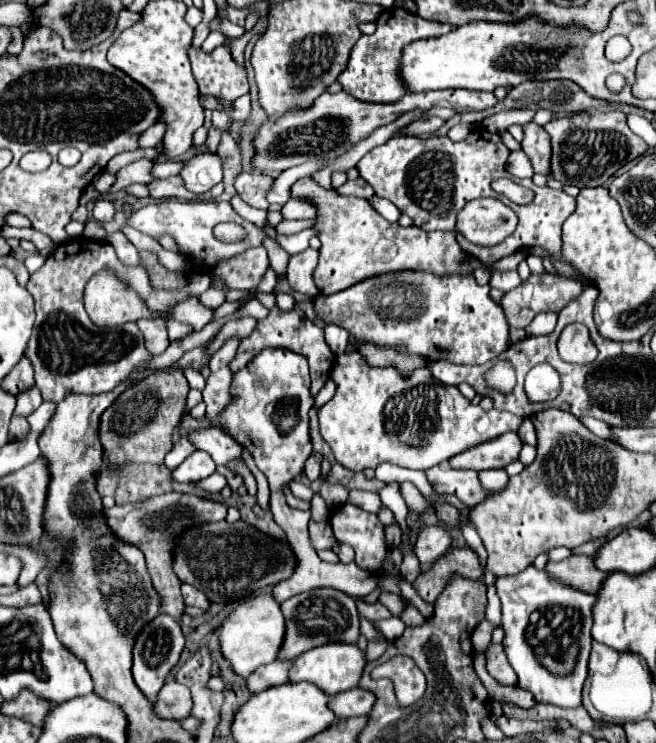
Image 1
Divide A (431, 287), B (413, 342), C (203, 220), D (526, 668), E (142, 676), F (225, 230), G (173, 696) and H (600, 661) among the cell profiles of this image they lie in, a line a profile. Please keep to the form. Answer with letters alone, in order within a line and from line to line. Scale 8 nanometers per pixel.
A B
C
D
E
F
G
H

